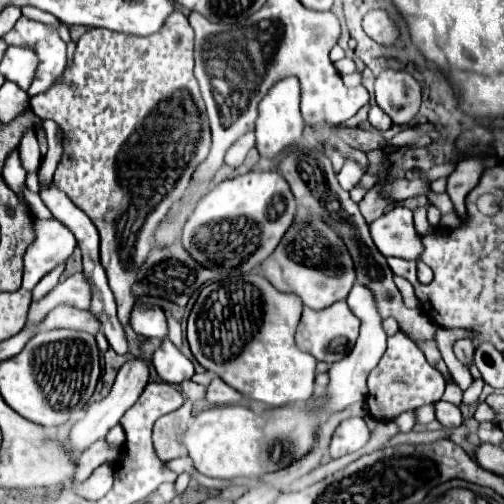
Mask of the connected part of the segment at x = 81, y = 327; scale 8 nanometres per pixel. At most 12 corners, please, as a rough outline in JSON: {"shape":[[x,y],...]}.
{"shape":[[53,308],[43,330],[99,332],[97,318],[77,308]]}

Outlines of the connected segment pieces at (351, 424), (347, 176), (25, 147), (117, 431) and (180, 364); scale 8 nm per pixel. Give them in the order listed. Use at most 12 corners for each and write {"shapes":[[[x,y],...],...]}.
{"shapes":[[[363,418],[343,420],[331,438],[331,458],[361,450],[369,440]],[[345,162],[337,180],[343,190],[351,190],[365,168],[357,162]],[[25,132],[19,158],[25,172],[37,174],[41,164],[35,132]],[[115,426],[107,434],[107,442],[113,448],[125,444],[125,432],[121,426]],[[171,340],[153,354],[163,382],[181,384],[193,376],[193,362]]]}

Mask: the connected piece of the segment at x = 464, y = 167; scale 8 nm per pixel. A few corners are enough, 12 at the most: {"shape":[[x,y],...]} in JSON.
{"shape":[[479,158],[461,160],[447,178],[447,194],[465,218],[465,196],[477,186]]}

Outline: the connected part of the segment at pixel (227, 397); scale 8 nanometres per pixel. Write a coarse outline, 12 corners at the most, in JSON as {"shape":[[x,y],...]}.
{"shape":[[213,378],[207,388],[207,402],[239,404],[243,394],[221,378]]}

